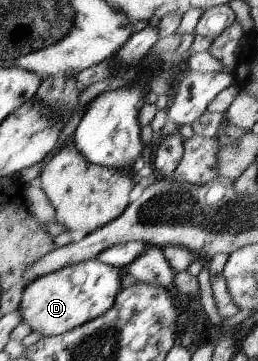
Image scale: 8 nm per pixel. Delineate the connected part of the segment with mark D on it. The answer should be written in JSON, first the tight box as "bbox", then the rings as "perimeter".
{"bbox":[19,259,121,337],"perimeter":[[[89,259],[52,273],[40,276],[24,286],[19,303],[19,314],[31,331],[42,337],[63,334],[107,312],[121,290],[120,267],[104,265]]]}

